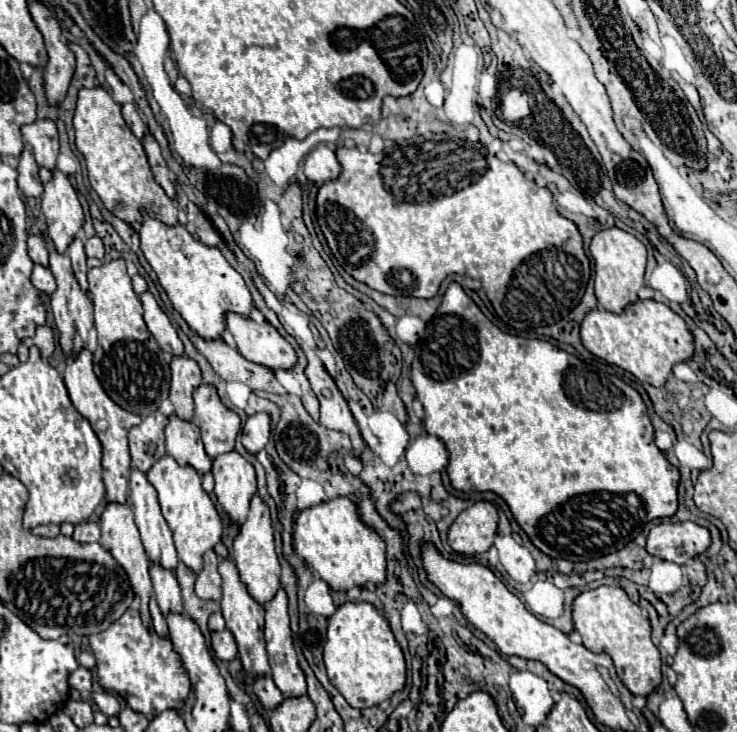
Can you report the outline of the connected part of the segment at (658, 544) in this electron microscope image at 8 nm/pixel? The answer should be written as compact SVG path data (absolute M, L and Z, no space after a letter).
M672 522L672 524L656 524L646 542L646 550L652 556L660 556L664 560L686 564L684 558L698 558L712 544L710 532L704 526L694 522Z

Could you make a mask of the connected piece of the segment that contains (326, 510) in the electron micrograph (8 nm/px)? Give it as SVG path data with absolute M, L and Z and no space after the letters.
M346 496L296 514L294 550L310 566L314 576L328 582L332 590L346 592L354 586L376 586L386 582L386 542L362 520L358 504Z

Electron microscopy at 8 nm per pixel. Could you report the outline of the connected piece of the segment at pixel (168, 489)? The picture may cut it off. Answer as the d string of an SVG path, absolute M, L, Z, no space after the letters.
M164 456L148 470L148 480L158 490L162 514L174 534L174 544L178 550L178 558L198 572L202 568L202 556L206 550L214 548L222 536L222 520L200 482L200 474L192 466L180 466L174 458Z

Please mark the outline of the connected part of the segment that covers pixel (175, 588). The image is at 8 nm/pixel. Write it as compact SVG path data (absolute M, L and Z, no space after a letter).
M156 562L150 564L150 578L154 584L154 594L160 604L162 614L168 612L184 612L182 606L182 594L176 580L176 574L172 570L164 570L164 566L156 566Z

